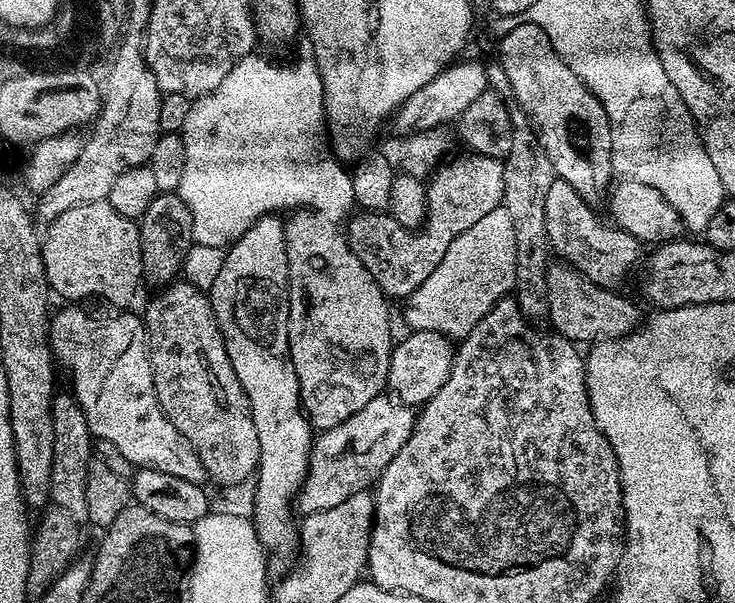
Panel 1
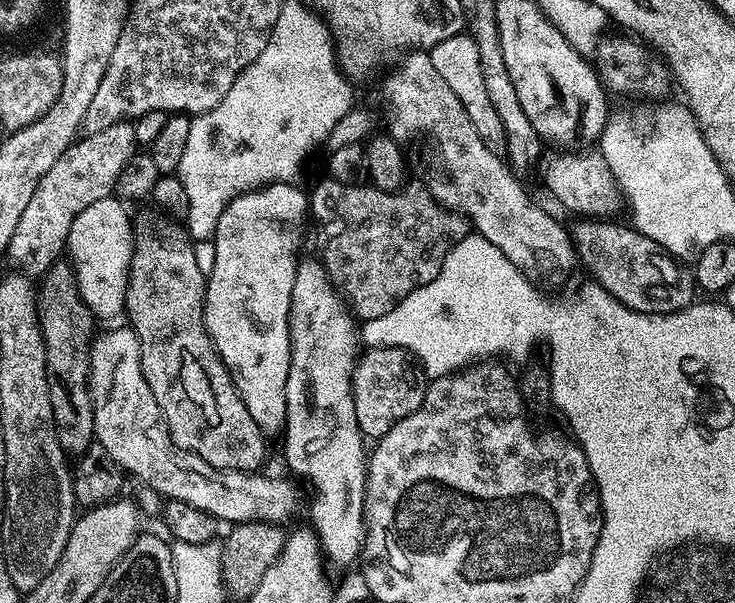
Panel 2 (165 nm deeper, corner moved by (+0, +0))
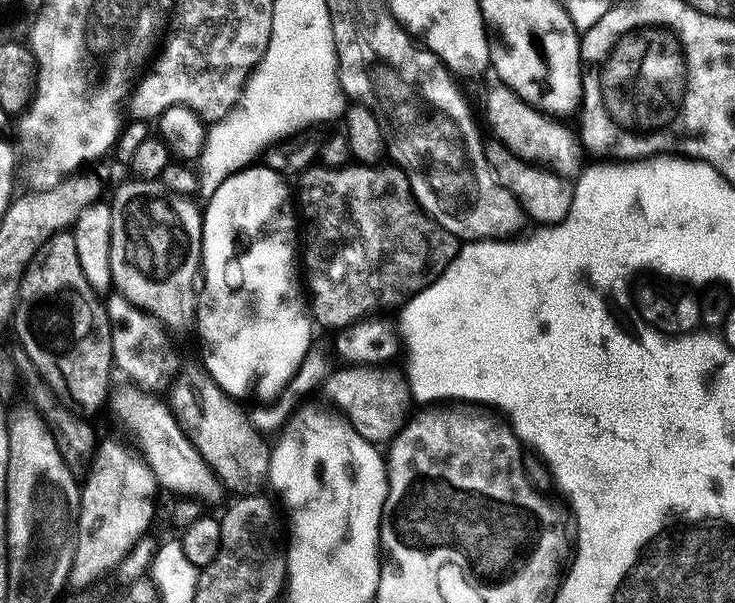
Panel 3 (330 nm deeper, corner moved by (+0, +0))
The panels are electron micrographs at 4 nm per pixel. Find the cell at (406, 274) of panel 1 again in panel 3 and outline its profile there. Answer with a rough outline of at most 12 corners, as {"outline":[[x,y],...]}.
{"outline":[[402,169],[299,173],[312,318],[399,309],[461,241]]}

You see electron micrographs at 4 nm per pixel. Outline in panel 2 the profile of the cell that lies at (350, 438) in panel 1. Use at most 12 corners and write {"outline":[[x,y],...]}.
{"outline":[[122,352],[95,443],[129,477],[229,525],[283,525],[293,481],[210,466],[172,441]]}

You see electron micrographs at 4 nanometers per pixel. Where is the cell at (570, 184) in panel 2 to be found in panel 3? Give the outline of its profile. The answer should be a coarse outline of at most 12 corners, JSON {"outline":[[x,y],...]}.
{"outline":[[514,90],[484,96],[494,140],[561,178],[582,168],[573,129]]}

